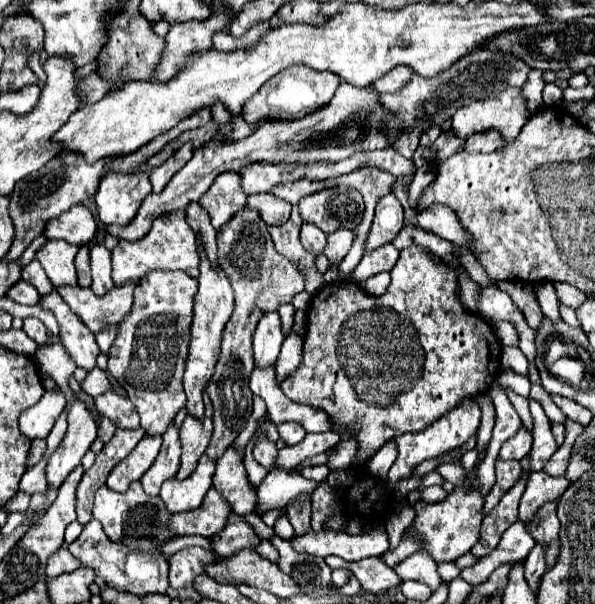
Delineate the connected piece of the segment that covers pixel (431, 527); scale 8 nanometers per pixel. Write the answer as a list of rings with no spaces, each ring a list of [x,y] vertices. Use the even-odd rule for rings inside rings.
[[[465,484],[455,487],[454,490],[441,502],[426,503],[423,500],[414,504],[416,511],[413,524],[407,528],[407,532],[419,534],[419,538],[403,538],[395,550],[389,550],[381,556],[381,560],[395,568],[399,562],[403,562],[407,556],[413,552],[425,550],[433,556],[435,562],[455,562],[459,556],[467,554],[475,542],[479,540],[479,530],[481,530],[481,520],[483,520],[483,496],[479,490],[468,489]],[[425,542],[425,546],[421,546]]]

